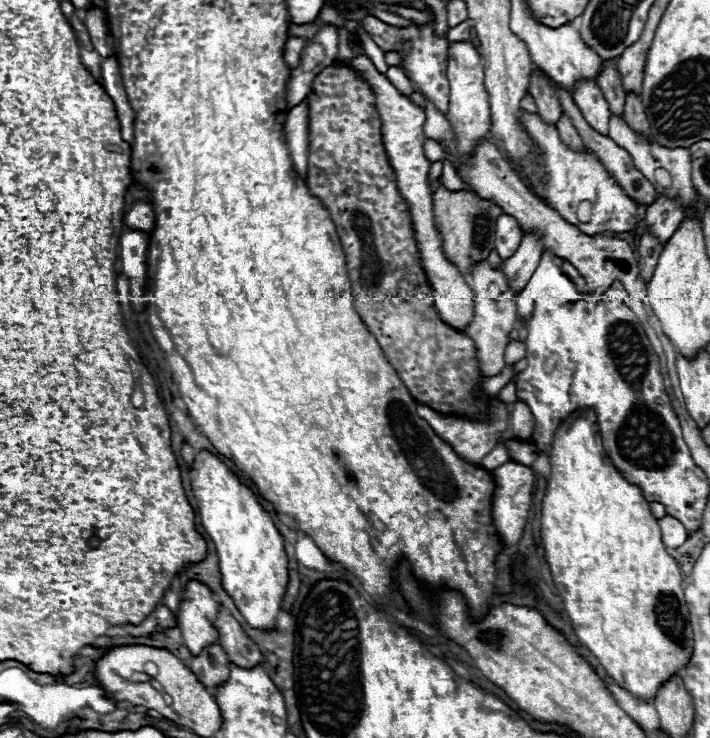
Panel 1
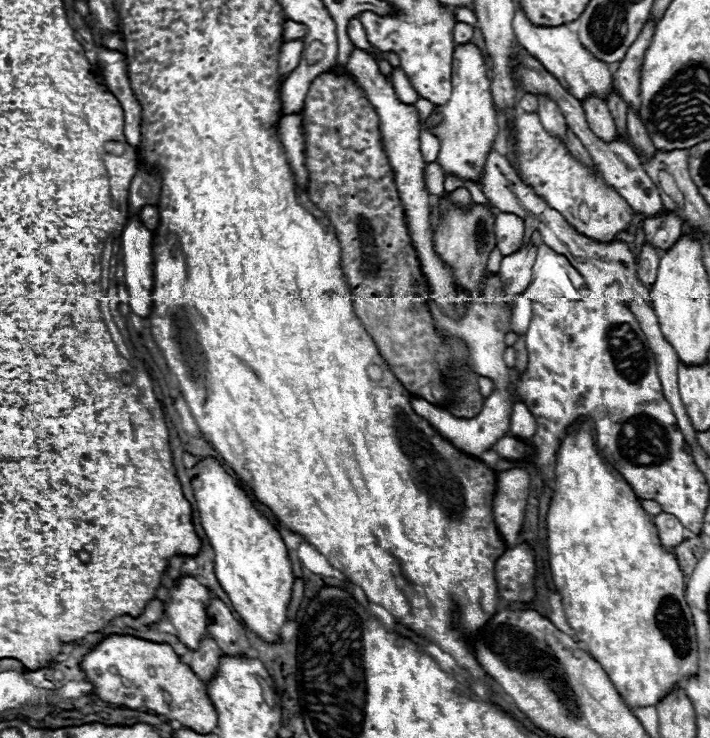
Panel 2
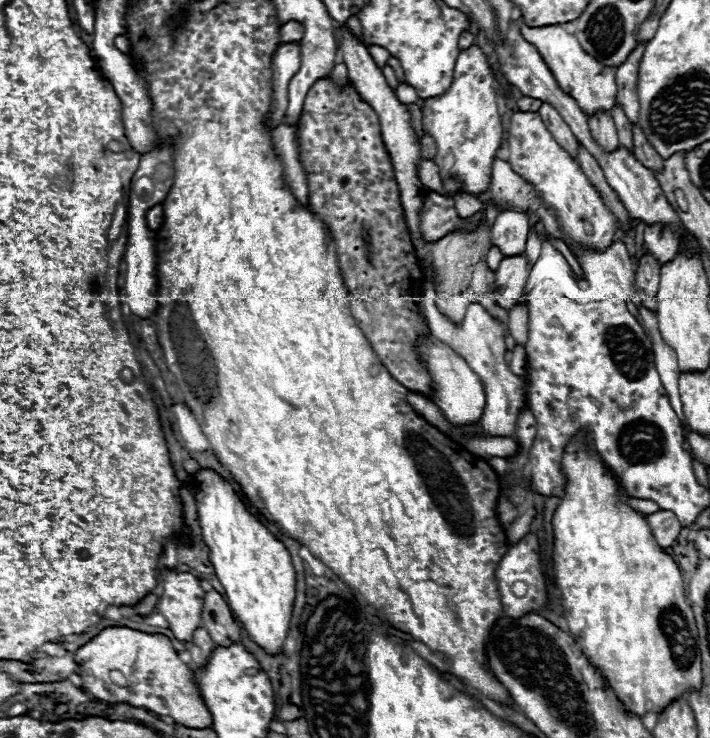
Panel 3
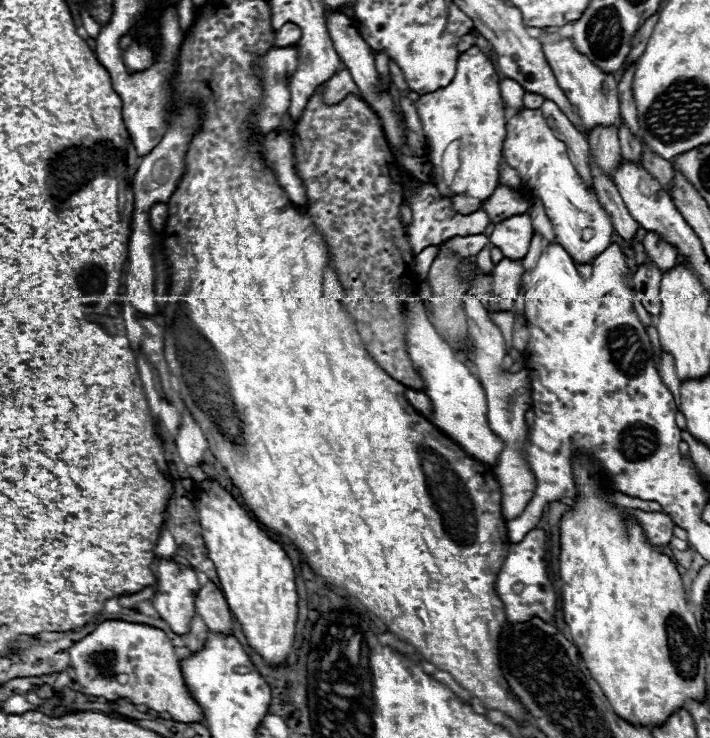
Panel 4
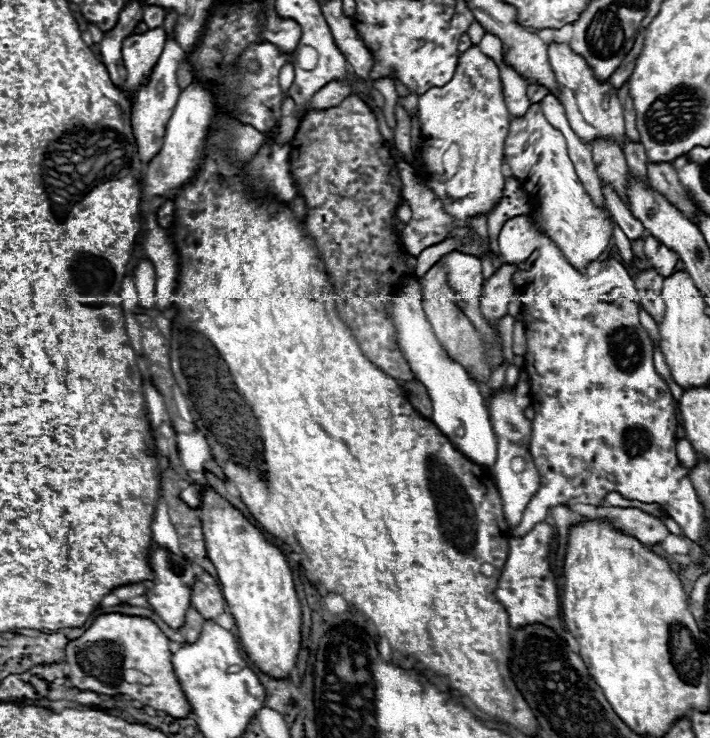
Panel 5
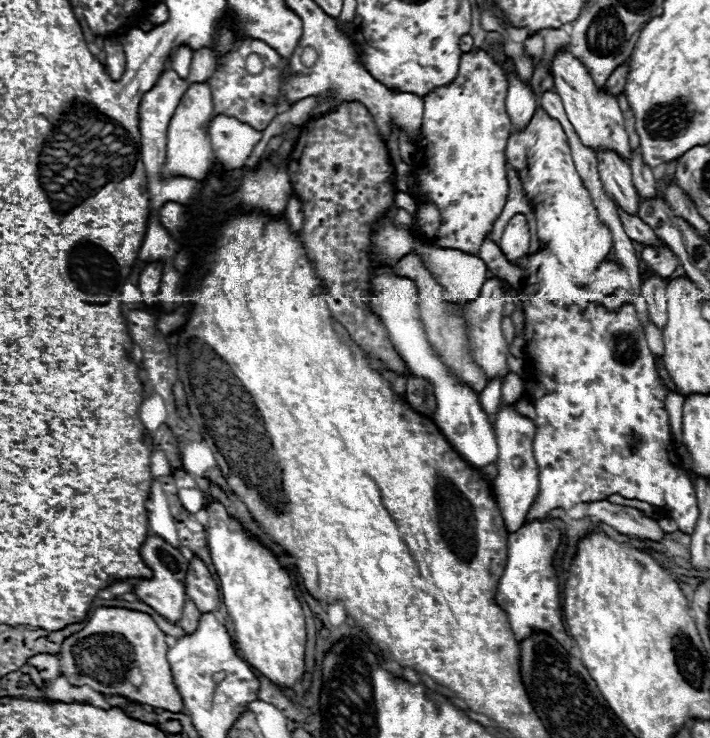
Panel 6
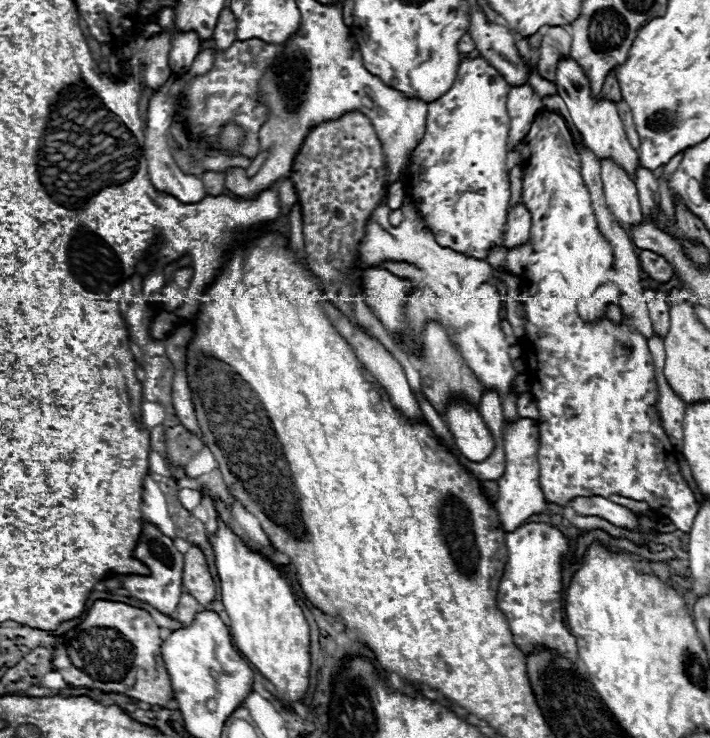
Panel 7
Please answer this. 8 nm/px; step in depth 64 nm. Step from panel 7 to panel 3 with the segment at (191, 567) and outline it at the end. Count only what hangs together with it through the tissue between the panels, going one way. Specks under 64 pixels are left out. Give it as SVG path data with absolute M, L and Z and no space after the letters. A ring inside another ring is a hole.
M214 588L204 592L202 626L208 630L216 644L230 646L232 642L240 642L240 626L234 620L226 600Z

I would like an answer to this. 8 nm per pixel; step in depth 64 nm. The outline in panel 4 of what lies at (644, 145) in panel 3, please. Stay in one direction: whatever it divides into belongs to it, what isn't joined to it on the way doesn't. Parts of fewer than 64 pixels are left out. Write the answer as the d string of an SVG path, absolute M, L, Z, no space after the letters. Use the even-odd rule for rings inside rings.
M644 146L644 158L642 158L642 166L650 172L652 178L656 178L662 186L662 190L670 192L672 188L672 178L674 178L674 168L668 160L652 154L646 146Z

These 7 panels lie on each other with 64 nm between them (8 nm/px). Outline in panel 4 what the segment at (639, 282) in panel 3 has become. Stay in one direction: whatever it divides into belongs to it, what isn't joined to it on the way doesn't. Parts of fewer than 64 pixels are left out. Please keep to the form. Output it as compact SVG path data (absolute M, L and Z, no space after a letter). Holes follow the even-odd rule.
M652 262L638 266L638 270L632 276L634 290L638 292L638 298L640 298L642 306L652 316L658 316L660 310L662 310L662 302L660 302L660 282L662 282L662 272Z

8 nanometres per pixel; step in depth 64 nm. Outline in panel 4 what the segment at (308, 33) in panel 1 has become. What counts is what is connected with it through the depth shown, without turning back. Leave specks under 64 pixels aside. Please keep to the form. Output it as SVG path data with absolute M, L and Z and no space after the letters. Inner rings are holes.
M286 22L280 30L274 30L274 44L278 48L294 46L298 40L300 40L300 28L292 22Z

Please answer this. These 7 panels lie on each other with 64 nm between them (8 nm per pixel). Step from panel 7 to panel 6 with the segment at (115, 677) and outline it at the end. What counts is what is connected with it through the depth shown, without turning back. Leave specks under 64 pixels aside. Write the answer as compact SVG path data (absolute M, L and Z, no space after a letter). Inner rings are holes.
M98 606L86 626L60 644L58 658L64 668L62 674L72 686L90 686L102 694L120 694L154 708L182 712L182 698L174 686L166 650L164 632L148 614L130 608ZM132 668L138 668L144 676L140 686L134 686L128 678Z

